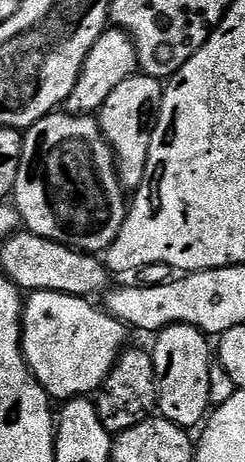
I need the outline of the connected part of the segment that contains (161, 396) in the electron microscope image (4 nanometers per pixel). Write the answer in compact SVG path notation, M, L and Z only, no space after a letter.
M171 325L167 329L159 330L154 338L155 346L150 346L149 352L155 368L155 391L157 394L157 409L161 416L174 425L179 425L188 431L204 424L209 410L209 371L213 364L213 345L209 342L208 334L195 329L192 325Z

